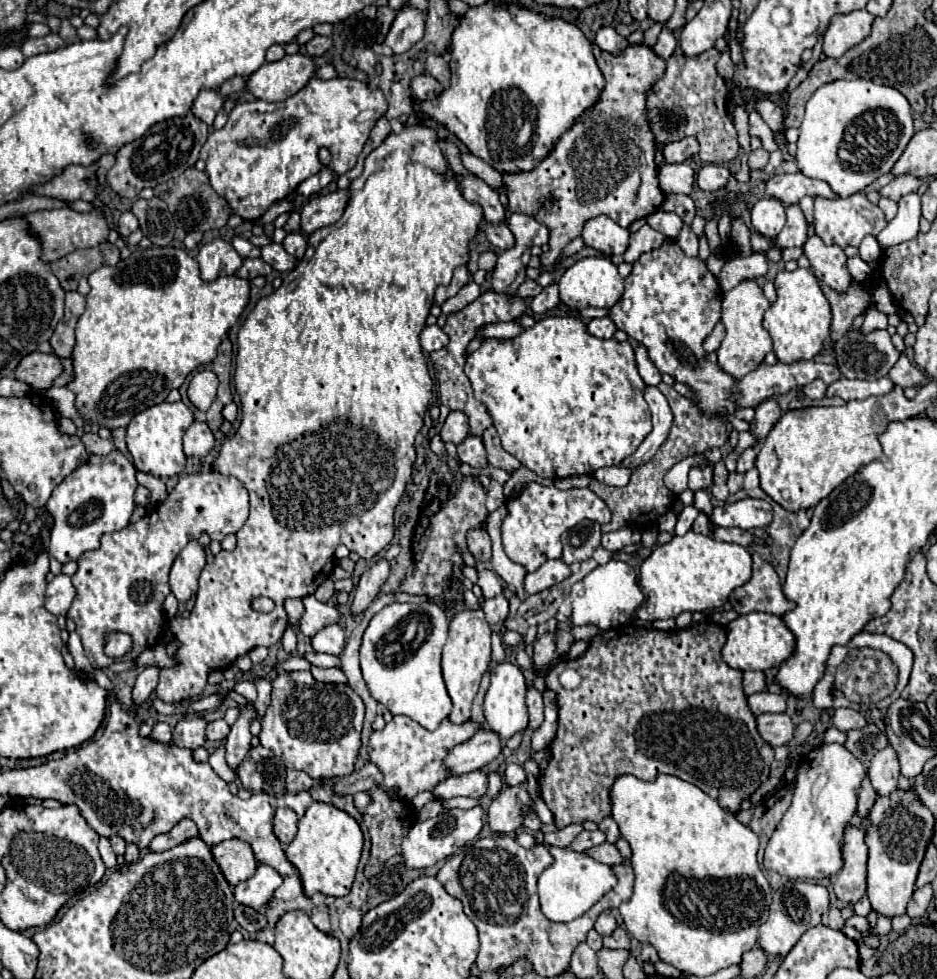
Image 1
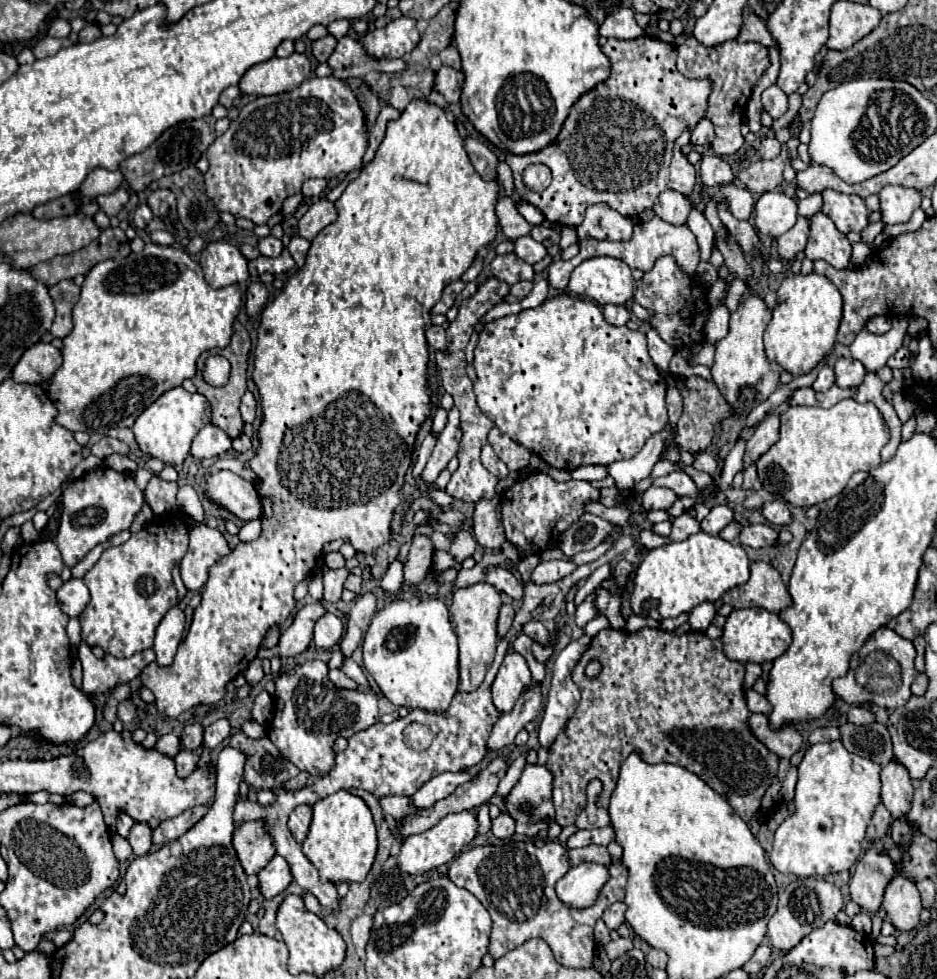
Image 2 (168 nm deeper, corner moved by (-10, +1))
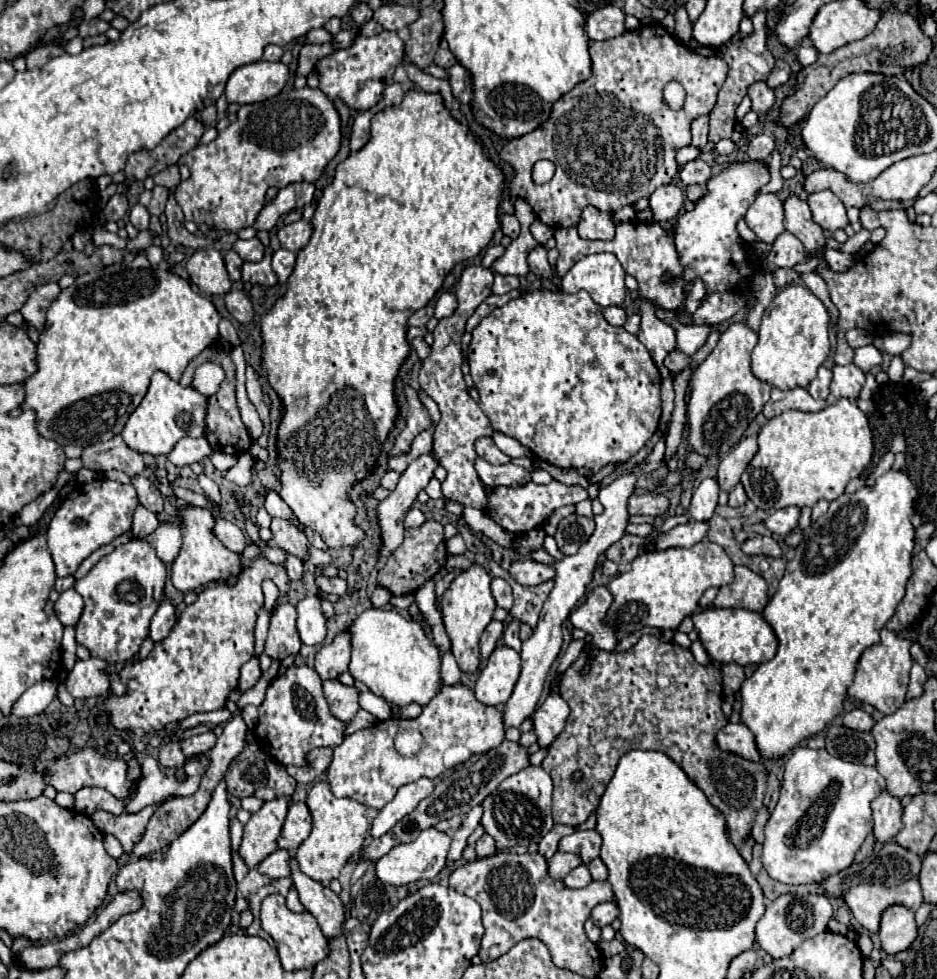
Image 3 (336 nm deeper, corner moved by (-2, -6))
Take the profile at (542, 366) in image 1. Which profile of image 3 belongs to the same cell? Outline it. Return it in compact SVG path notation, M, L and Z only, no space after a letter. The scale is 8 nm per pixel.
M535 290L525 292L515 300L509 300L505 306L495 308L487 318L483 318L477 328L471 332L471 346L469 346L469 366L473 368L473 382L479 392L479 406L491 420L493 430L499 430L515 440L519 440L525 448L531 450L531 454L539 456L545 462L551 462L559 468L587 468L597 472L599 468L607 464L619 464L627 462L631 456L635 456L647 440L655 434L659 426L661 416L661 398L659 398L659 386L661 386L661 374L657 366L651 360L651 354L647 348L637 340L637 336L629 334L625 328L611 326L603 318L603 308L591 300L591 296L583 290L575 294L565 292L553 292L553 290Z

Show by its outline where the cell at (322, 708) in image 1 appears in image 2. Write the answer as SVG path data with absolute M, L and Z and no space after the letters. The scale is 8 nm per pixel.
M307 661L291 673L281 673L275 681L275 713L267 729L267 737L295 767L311 775L327 775L335 761L333 743L339 737L351 735L375 725L379 721L377 697L371 691L337 689L327 677L323 661Z

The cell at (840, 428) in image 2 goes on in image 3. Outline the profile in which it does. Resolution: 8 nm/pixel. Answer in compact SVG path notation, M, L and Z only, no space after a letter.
M849 398L819 412L789 410L771 418L757 436L759 450L745 468L741 484L749 500L765 510L775 512L785 506L813 506L817 500L835 500L843 494L849 480L859 478L871 462L873 438L867 416Z

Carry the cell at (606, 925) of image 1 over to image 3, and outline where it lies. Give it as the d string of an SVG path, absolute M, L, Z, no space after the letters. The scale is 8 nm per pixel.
M613 902L597 904L597 906L591 910L591 920L593 920L593 924L597 924L599 928L611 924L617 916L619 916L619 908L617 908L617 904L613 904Z

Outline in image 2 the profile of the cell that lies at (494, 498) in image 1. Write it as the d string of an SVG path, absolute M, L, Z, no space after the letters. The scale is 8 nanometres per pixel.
M485 445L485 447L483 447L483 451L481 451L481 463L483 463L491 473L497 473L499 479L507 475L505 463L495 455L495 451L491 449L491 445Z

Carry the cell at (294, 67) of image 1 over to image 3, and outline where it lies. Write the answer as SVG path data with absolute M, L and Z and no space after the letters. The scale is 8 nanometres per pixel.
M253 62L239 66L229 76L229 88L225 88L227 102L253 104L263 102L283 90L289 78L289 68L283 62Z

